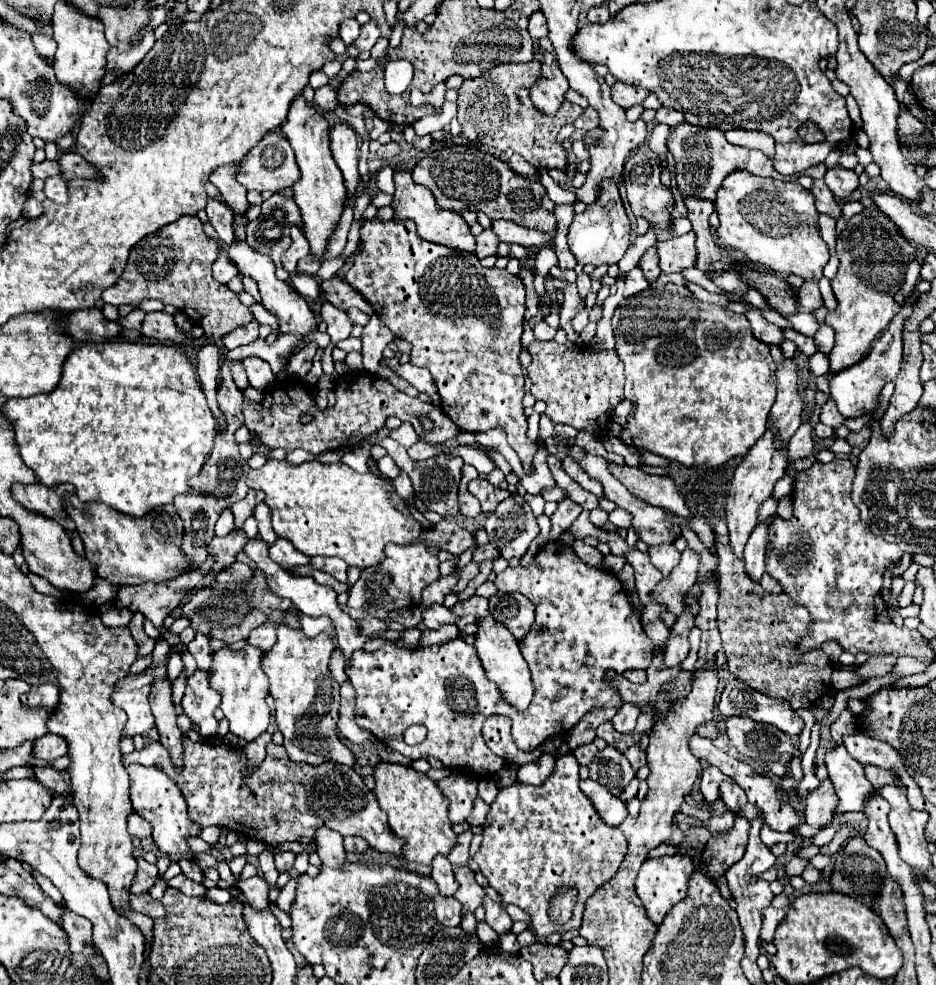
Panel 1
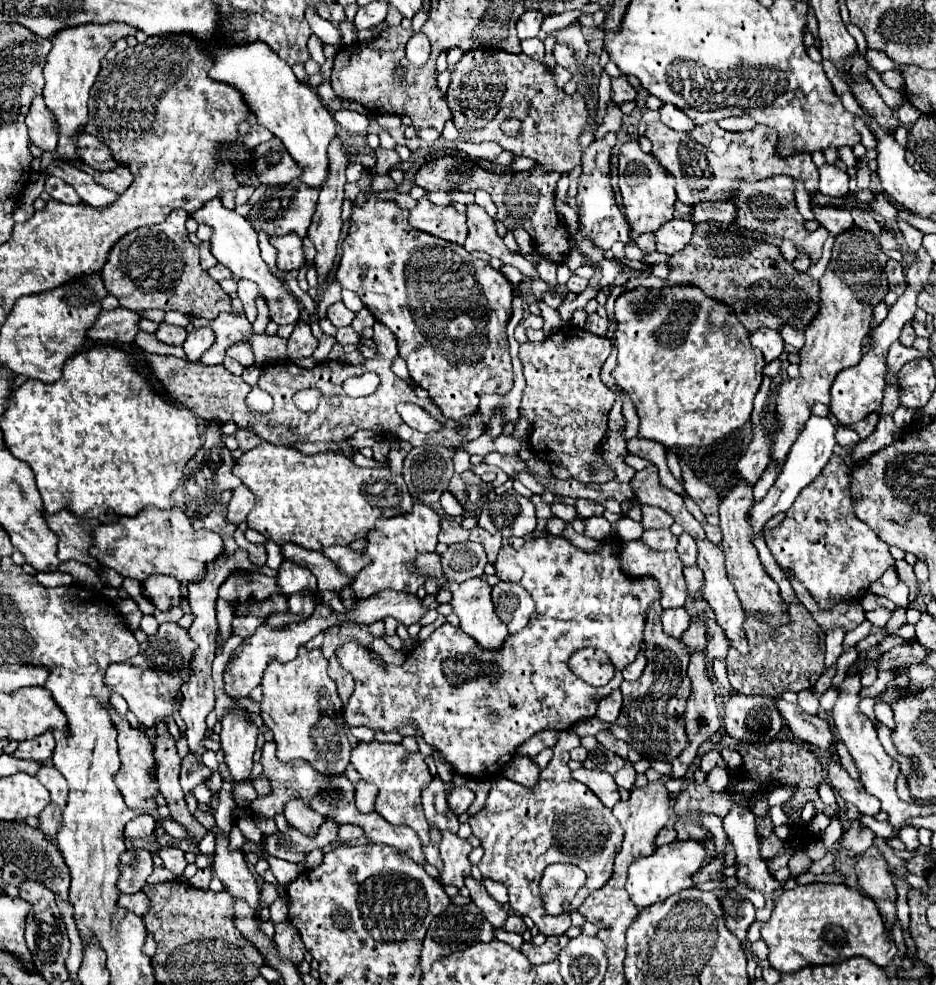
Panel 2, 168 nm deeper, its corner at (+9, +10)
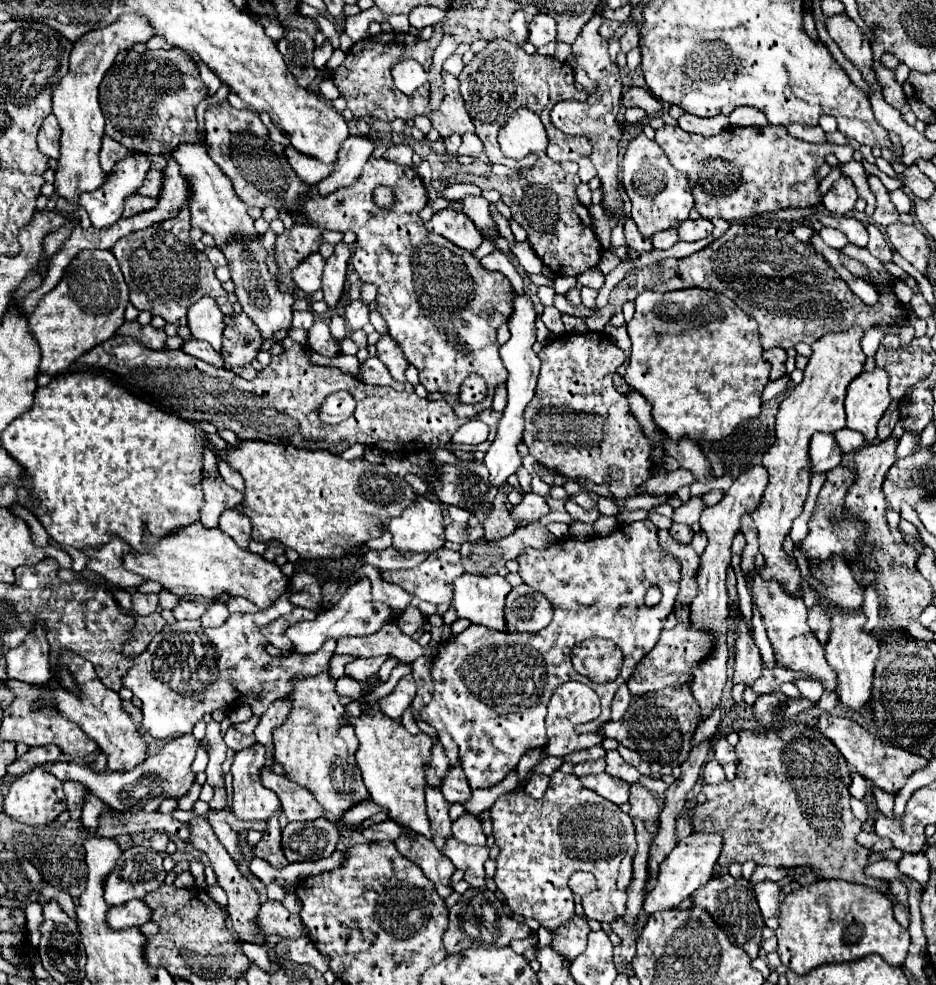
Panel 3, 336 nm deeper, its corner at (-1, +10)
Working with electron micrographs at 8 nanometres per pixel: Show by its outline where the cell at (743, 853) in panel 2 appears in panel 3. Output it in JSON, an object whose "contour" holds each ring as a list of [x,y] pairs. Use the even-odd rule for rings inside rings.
{"contour":[[[760,882],[754,886],[756,900],[760,906],[760,914],[764,920],[778,916],[778,904],[780,904],[780,886],[776,882]]]}

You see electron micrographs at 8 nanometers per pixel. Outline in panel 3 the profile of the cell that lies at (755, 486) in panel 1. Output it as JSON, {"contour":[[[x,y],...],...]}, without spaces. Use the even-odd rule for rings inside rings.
{"contour":[[[744,516],[744,520],[742,520],[742,534],[748,542],[744,552],[742,552],[742,572],[750,578],[752,600],[754,600],[754,606],[762,614],[762,620],[766,624],[768,638],[772,642],[772,648],[776,654],[776,662],[784,664],[786,668],[790,668],[794,672],[802,672],[812,680],[822,682],[824,690],[834,692],[836,690],[836,672],[824,660],[824,648],[818,644],[814,632],[810,630],[810,626],[806,622],[808,612],[806,612],[804,602],[792,600],[792,596],[788,596],[788,592],[784,592],[784,588],[780,588],[780,584],[764,584],[764,580],[760,580],[758,570],[754,568],[754,556],[758,554],[758,536],[756,536],[756,526],[752,524],[750,516]]]}

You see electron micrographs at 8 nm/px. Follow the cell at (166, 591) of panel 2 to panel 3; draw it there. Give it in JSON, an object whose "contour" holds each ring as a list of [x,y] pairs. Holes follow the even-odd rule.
{"contour":[[[180,600],[180,604],[174,608],[174,616],[178,620],[198,620],[206,612],[206,606],[200,602]]]}

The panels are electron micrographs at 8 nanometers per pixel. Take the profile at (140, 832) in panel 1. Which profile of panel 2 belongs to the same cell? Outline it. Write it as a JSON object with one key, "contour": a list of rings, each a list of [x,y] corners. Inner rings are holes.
{"contour":[[[136,816],[134,820],[130,820],[128,824],[126,824],[126,830],[124,830],[124,834],[128,836],[128,838],[146,838],[146,836],[150,836],[152,832],[154,832],[154,818],[152,816]]]}

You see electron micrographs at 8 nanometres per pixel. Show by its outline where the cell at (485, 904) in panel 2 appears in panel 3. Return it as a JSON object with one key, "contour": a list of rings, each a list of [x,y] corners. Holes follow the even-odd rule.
{"contour":[[[450,836],[442,848],[442,854],[452,860],[452,864],[464,870],[464,880],[474,888],[484,888],[484,862],[488,860],[486,846],[468,846]]]}

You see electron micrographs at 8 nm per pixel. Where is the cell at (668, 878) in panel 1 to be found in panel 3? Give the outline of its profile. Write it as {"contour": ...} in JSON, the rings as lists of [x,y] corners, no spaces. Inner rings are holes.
{"contour":[[[692,832],[690,836],[682,838],[676,848],[668,854],[668,860],[660,864],[660,876],[658,884],[652,892],[648,892],[644,900],[644,910],[648,914],[676,908],[682,900],[686,900],[692,892],[696,892],[702,884],[706,884],[712,878],[716,860],[722,852],[722,836],[720,834],[708,834],[708,832]]]}

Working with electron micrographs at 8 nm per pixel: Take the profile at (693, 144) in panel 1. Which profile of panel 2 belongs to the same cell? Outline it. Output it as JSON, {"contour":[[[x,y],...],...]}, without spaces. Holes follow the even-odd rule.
{"contour":[[[662,122],[648,124],[646,136],[652,142],[652,154],[658,162],[676,178],[676,194],[684,204],[698,204],[704,200],[730,200],[732,180],[762,180],[776,174],[792,176],[794,180],[804,180],[810,194],[818,190],[818,168],[810,154],[794,154],[786,160],[776,156],[776,132],[774,128],[756,126],[750,132],[726,132],[716,122],[696,126],[690,132],[676,132]]]}

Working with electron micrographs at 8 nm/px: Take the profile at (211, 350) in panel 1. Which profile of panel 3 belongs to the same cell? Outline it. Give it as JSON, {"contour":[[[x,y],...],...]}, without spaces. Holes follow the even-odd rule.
{"contour":[[[204,296],[192,308],[188,308],[188,326],[196,340],[208,342],[216,352],[222,348],[222,330],[224,330],[224,314],[220,312],[216,300]]]}

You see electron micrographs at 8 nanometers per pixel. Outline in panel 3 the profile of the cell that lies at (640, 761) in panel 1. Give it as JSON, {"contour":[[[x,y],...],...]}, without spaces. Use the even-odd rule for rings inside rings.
{"contour":[[[638,782],[630,786],[630,818],[642,820],[646,830],[650,834],[658,832],[658,814],[660,814],[660,806],[656,802],[656,798],[652,796],[650,790],[646,790],[644,786],[640,786]]]}

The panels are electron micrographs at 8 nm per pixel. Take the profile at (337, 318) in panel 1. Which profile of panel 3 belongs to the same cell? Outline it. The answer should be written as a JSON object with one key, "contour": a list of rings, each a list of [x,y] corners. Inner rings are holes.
{"contour":[[[358,298],[348,304],[346,308],[346,322],[352,330],[358,330],[368,324],[368,306]]]}

